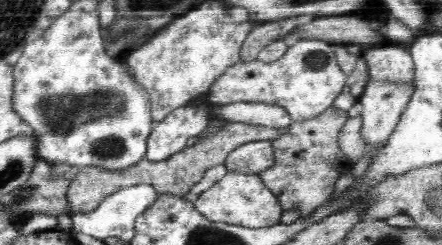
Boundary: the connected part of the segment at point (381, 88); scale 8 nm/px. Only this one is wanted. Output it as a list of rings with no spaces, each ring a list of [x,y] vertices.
[[[376,80],[368,81],[364,93],[358,98],[363,107],[362,141],[367,145],[385,142],[400,123],[414,89],[412,85],[394,87]]]

